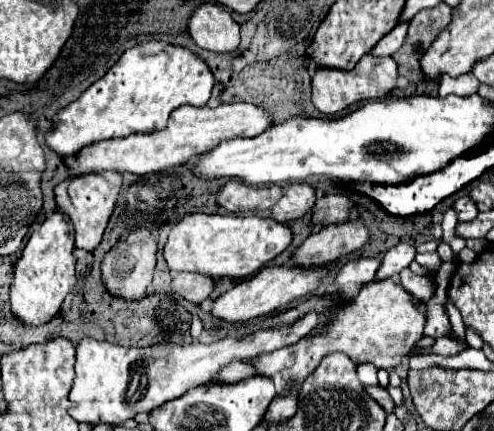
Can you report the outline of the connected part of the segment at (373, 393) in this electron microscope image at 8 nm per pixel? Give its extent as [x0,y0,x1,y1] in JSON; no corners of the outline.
[365,385,395,413]

